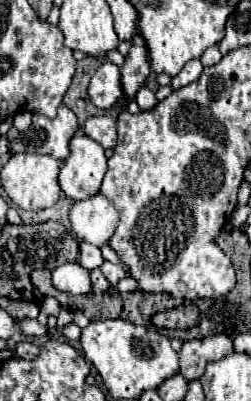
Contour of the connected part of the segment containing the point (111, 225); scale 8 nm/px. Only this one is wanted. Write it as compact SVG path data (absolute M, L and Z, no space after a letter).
M97 192L87 200L73 202L69 210L69 220L79 240L103 246L115 232L115 226L119 222L119 212L115 210L109 198Z

